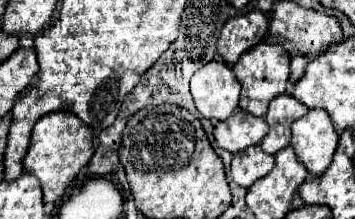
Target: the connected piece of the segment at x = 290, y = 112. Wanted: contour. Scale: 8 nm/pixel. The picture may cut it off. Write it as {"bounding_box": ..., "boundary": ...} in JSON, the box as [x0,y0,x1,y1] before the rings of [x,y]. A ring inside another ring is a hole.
{"bounding_box":[261,95,309,155],"boundary":[[[291,95],[275,97],[265,115],[269,123],[269,133],[261,141],[261,149],[269,155],[275,155],[279,149],[287,147],[291,143],[291,123],[303,117],[307,111],[309,109]]]}

